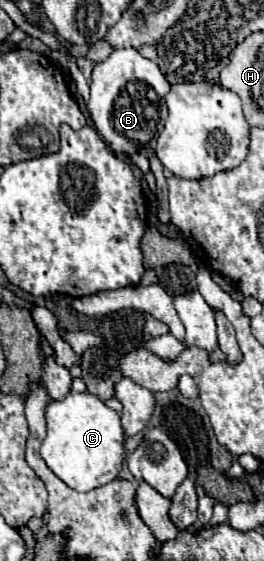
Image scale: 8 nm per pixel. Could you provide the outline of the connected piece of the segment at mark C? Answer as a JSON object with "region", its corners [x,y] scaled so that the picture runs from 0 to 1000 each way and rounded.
{"region":[[[326,695],[258,699],[235,713],[189,713],[167,727],[167,742],[182,774],[159,788],[152,809],[174,831],[242,863],[326,877],[447,852],[470,820],[470,766],[447,734]]]}

